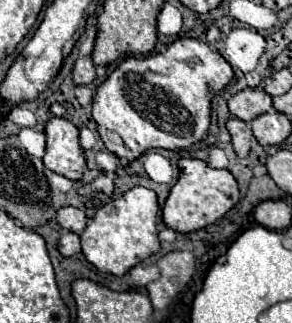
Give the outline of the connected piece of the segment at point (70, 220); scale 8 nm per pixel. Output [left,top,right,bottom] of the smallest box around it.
[57,207,87,235]

